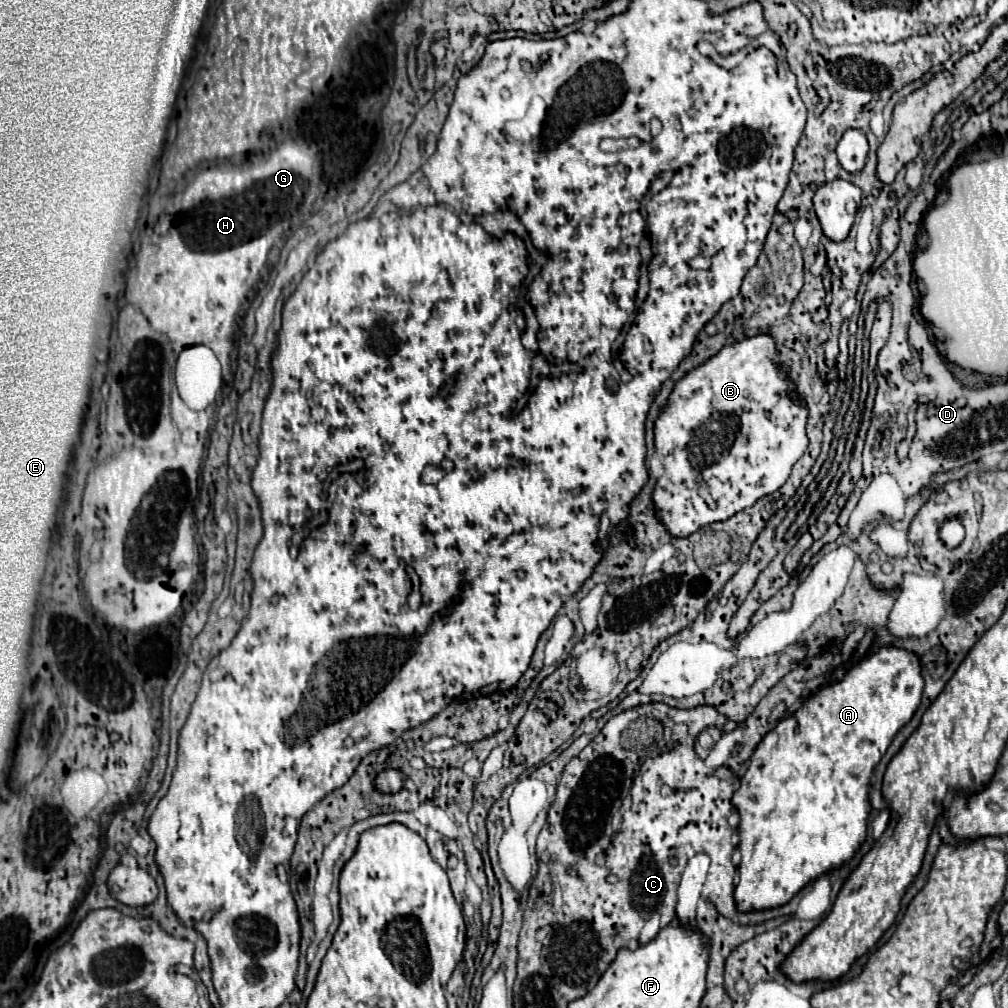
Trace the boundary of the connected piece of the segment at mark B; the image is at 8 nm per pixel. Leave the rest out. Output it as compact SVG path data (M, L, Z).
M756 334L756 336L744 338L740 342L734 342L732 346L724 346L708 362L704 362L702 366L698 366L696 370L686 374L678 382L678 388L674 388L674 392L670 394L670 404L666 406L666 412L662 412L662 416L656 420L656 428L654 428L656 454L662 462L662 466L664 466L664 476L656 482L656 488L654 488L654 506L658 510L658 518L666 524L666 528L670 530L672 536L678 536L678 538L688 536L688 534L696 532L698 528L702 528L706 524L728 520L736 512L754 506L762 496L768 496L768 494L776 492L788 480L792 466L796 464L796 460L808 448L808 436L806 436L808 410L806 410L806 406L800 406L798 402L794 402L794 398L790 396L790 384L792 382L788 380L788 374L782 370L782 366L776 362L776 356L778 356L776 342L770 334Z

